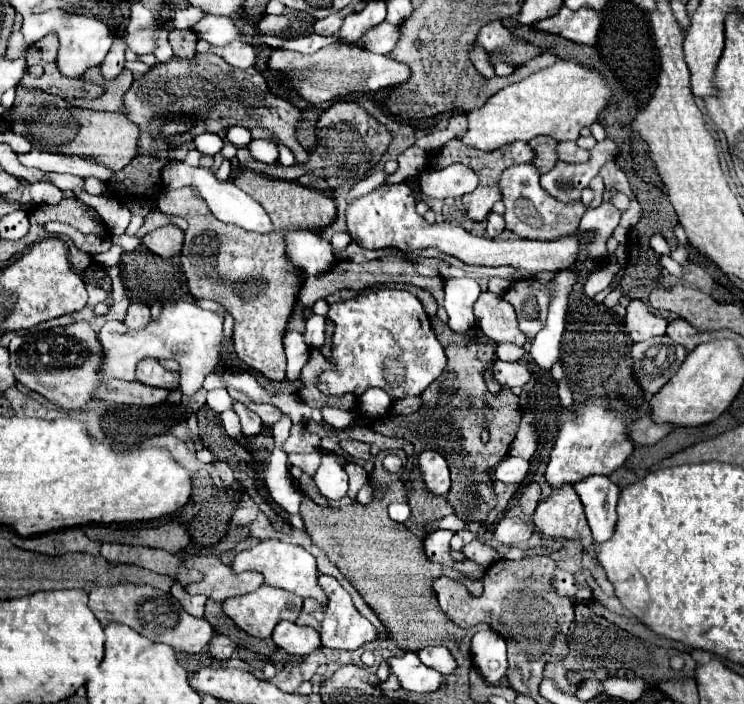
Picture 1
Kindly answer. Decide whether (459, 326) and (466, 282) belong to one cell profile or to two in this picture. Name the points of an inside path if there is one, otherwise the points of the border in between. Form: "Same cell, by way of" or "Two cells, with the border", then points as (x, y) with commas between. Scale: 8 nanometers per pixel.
Same cell, by way of (458, 304)

